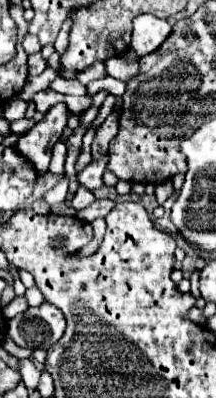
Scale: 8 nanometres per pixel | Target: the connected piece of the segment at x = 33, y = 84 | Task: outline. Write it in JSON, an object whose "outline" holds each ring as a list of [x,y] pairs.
{"outline":[[[45,68],[43,70],[43,74],[39,74],[39,76],[35,76],[35,78],[29,78],[27,80],[27,84],[25,84],[25,88],[23,88],[23,92],[19,94],[19,98],[21,100],[31,100],[37,92],[41,92],[41,90],[45,90],[45,88],[49,88],[51,86],[51,82],[57,78],[57,72],[53,70],[53,68]]]}

